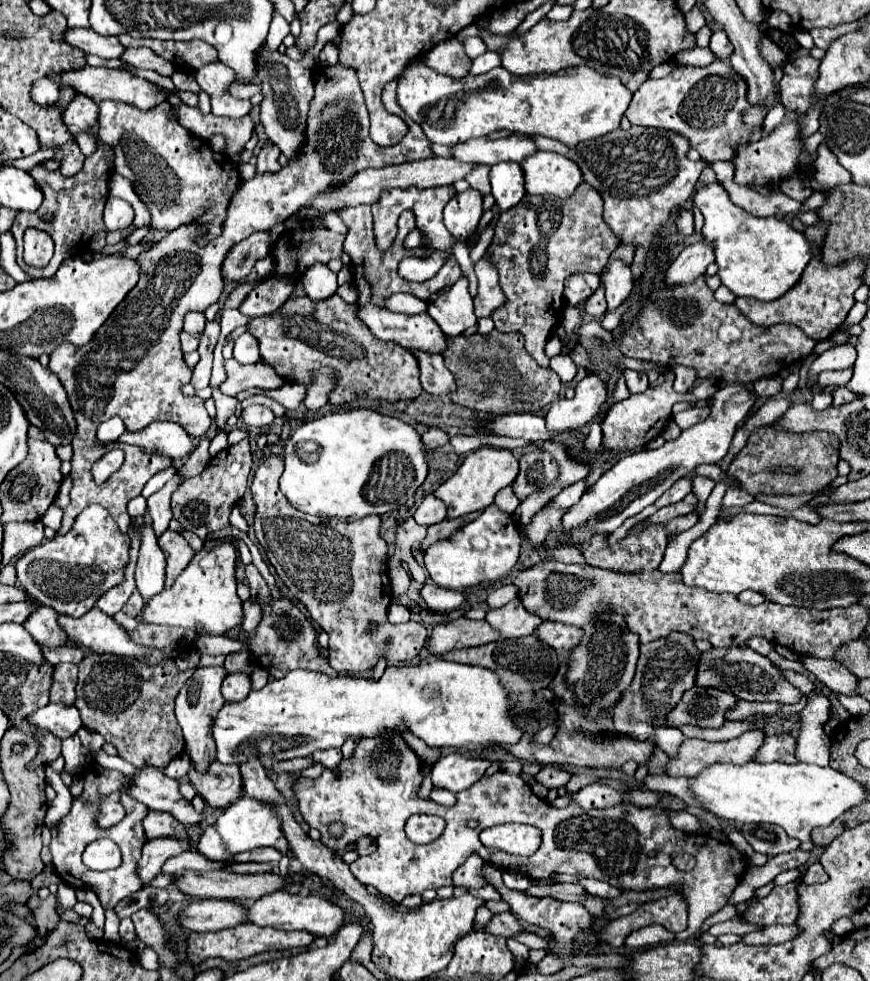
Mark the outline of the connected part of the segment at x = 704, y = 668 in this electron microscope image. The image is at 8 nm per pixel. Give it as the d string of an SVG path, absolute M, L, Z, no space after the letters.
M711 647L709 651L703 651L697 661L697 675L695 675L695 685L699 687L715 687L727 693L733 693L737 699L743 701L773 701L773 703L795 703L799 701L801 693L793 689L785 677L777 671L771 661L753 649L743 649L743 647L727 647L727 649L717 649Z

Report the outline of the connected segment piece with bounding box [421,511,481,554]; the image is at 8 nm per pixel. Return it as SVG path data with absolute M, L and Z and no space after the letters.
M477 511L477 513L471 513L471 515L465 515L465 517L457 517L457 519L453 519L453 521L449 521L449 519L445 519L445 521L441 521L441 523L437 523L437 525L433 525L433 527L429 527L427 529L427 537L423 539L423 543L421 543L421 553L425 553L433 543L437 543L437 541L441 541L441 539L449 539L457 529L461 529L463 525L467 525L469 521L473 521L473 519L477 519L479 517L479 513L481 511Z

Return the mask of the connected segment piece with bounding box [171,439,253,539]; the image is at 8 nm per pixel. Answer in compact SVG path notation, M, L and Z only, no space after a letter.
M247 439L223 449L221 453L211 457L211 461L207 463L207 467L203 469L201 475L183 481L177 487L177 491L173 493L173 497L171 497L173 519L179 521L183 529L199 535L201 539L205 539L205 535L211 531L219 531L219 529L227 527L233 505L243 497L243 493L247 489L247 475L249 475L251 463L253 463L251 461L251 445Z

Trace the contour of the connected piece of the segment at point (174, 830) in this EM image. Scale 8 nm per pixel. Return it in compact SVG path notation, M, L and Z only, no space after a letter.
M149 811L143 825L145 825L145 833L147 833L149 839L173 837L173 839L179 839L179 841L187 841L189 851L195 849L195 842L189 838L187 829L179 821L173 821L173 817L169 817L169 813L153 813L153 811Z

